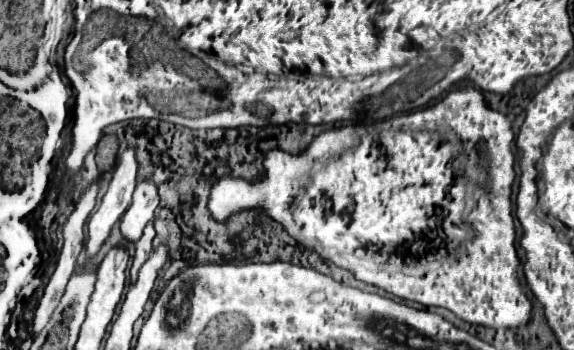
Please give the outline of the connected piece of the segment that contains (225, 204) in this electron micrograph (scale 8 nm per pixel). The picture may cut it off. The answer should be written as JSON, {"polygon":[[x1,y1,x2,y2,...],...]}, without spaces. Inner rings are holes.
{"polygon":[[462,86,448,92,434,106,394,116,374,126,350,124,322,132,304,152,290,154,284,150,270,150,262,162,264,176,256,182,236,178,230,174,220,176,210,190,208,212,210,216,226,224,232,216,244,210,260,210,298,240,308,250,318,252,320,258,354,274,356,280,382,288,404,300,420,302,424,306,440,306,452,310,458,318,480,324,486,328,522,328,532,320,534,304,526,296,518,270,520,258,516,252,516,228,512,218,512,184,514,172,514,132,510,118,504,112,492,110,480,88],[472,176,494,178,494,198,486,200,486,190,478,190,480,204,472,210,470,220,476,230,474,240,468,242,468,250,460,256,460,262,442,262,436,270,426,276,412,276,404,272,404,258,418,256,428,250,428,230,432,232,438,224,450,222,454,228,448,238,464,242,468,240,468,224,462,218,466,210,468,186]]}

